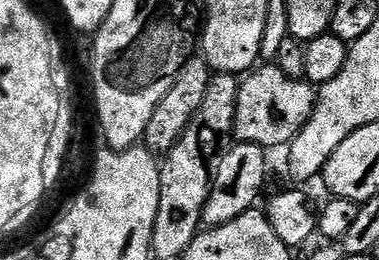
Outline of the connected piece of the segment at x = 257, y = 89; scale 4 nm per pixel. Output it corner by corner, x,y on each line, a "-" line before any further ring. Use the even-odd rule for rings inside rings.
274,64
263,65
252,69
239,83
233,134
240,142
252,142
264,148
286,147
311,119
317,90
303,78
285,76

